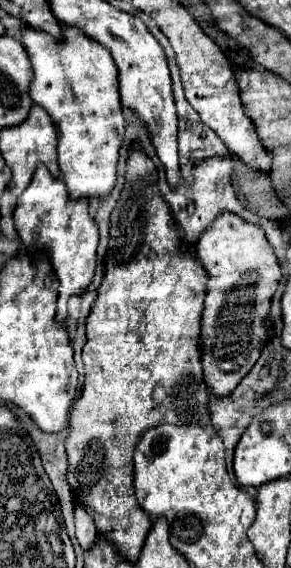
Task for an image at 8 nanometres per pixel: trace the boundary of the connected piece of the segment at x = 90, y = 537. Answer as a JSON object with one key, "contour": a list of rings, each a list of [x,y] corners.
{"contour":[[[76,506],[76,538],[84,552],[90,552],[96,546],[96,526],[92,516],[86,514],[80,506]]]}

